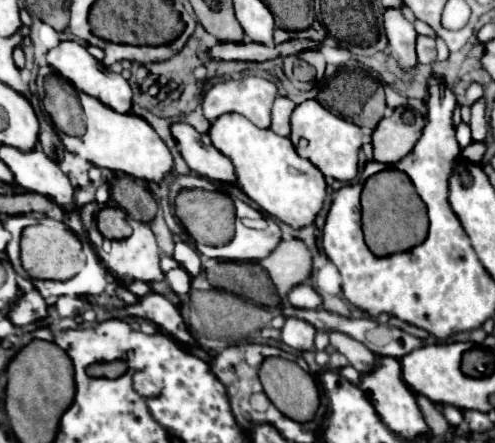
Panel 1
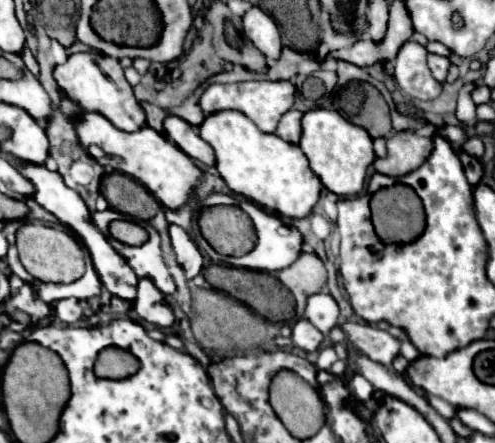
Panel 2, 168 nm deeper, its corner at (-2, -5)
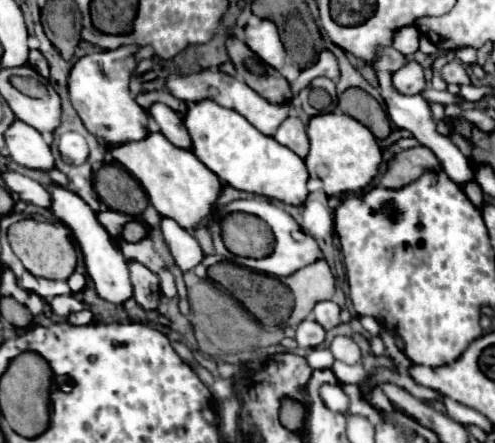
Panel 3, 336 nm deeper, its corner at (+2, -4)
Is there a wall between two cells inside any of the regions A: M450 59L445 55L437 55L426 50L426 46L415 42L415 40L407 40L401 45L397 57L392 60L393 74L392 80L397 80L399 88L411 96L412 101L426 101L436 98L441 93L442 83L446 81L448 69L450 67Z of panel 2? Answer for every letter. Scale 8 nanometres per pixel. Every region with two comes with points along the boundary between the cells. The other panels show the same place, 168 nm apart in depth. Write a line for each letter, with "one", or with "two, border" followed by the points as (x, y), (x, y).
A: two, border (428, 52), (426, 54), (428, 69), (441, 83)

